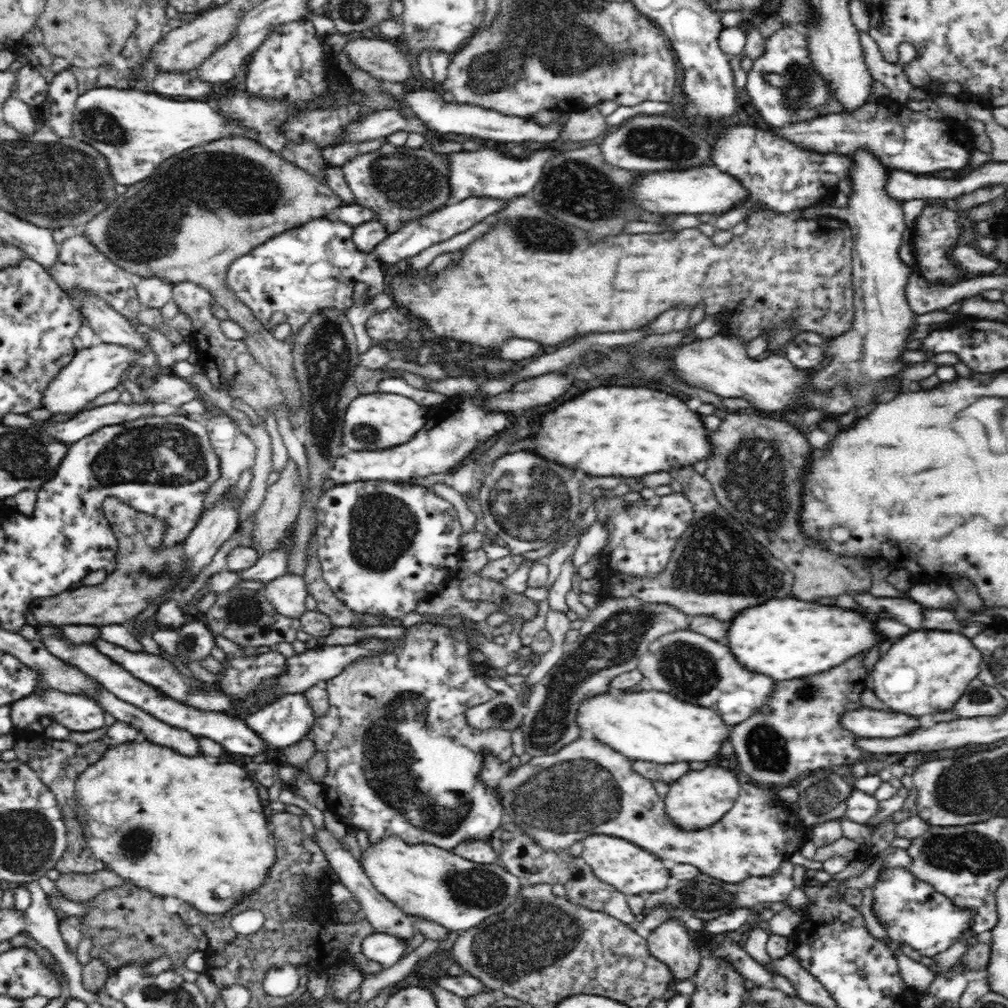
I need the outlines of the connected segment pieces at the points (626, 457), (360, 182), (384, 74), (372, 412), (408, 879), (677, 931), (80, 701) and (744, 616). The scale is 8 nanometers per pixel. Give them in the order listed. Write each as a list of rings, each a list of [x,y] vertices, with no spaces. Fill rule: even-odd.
[[[600,386],[594,390],[588,390],[586,394],[578,394],[572,400],[562,402],[562,406],[558,406],[554,412],[548,412],[542,418],[540,424],[540,432],[530,438],[528,442],[534,446],[532,450],[536,450],[542,458],[546,460],[554,460],[559,464],[564,464],[564,467],[573,468],[582,474],[589,474],[592,476],[623,476],[625,478],[638,478],[638,476],[646,476],[646,474],[654,474],[655,472],[672,472],[673,469],[680,469],[682,467],[696,466],[702,461],[707,460],[708,456],[712,454],[712,450],[708,452],[708,448],[704,448],[704,432],[708,432],[704,428],[704,422],[700,420],[700,416],[696,412],[692,412],[682,400],[678,400],[676,396],[670,396],[666,392],[658,392],[658,390],[650,390],[650,388],[626,388],[626,386]]]
[[[386,143],[378,150],[362,154],[341,170],[352,189],[354,203],[372,209],[374,219],[384,225],[386,234],[395,233],[404,223],[415,221],[455,201],[448,186],[449,164],[443,149],[412,149]]]
[[[374,37],[373,40],[368,40],[368,38],[358,38],[358,40],[352,40],[346,44],[346,52],[350,56],[350,60],[370,73],[372,77],[377,79],[379,82],[405,82],[413,76],[413,64],[409,56],[403,52],[399,46],[397,46],[397,41],[394,42],[382,42],[381,37]]]
[[[366,393],[356,397],[344,412],[343,445],[352,451],[366,449],[389,449],[394,445],[404,444],[408,436],[416,434],[425,423],[426,407],[414,400],[390,393]]]
[[[384,836],[382,840],[372,843],[362,856],[362,866],[366,875],[374,882],[374,887],[392,902],[396,902],[400,909],[409,915],[420,916],[422,919],[433,920],[447,928],[453,936],[460,931],[467,931],[479,925],[486,917],[505,910],[519,899],[521,886],[524,885],[515,874],[504,868],[501,863],[478,864],[456,853],[436,847],[428,843],[406,844],[396,836]]]
[[[666,916],[646,940],[651,955],[668,966],[676,980],[694,980],[701,967],[701,949],[696,943],[697,936],[690,932],[682,917]]]
[[[46,688],[43,696],[38,697],[35,693],[15,700],[11,705],[11,719],[14,729],[28,729],[34,721],[47,716],[50,719],[57,720],[68,731],[73,732],[92,732],[100,730],[105,726],[104,711],[94,699],[86,697],[86,695],[66,694],[54,689]]]
[[[794,597],[790,598],[776,598],[776,600],[768,600],[766,604],[762,604],[762,606],[754,606],[754,608],[748,608],[748,610],[744,610],[732,624],[730,624],[730,630],[728,630],[728,646],[730,646],[730,650],[732,650],[732,654],[736,656],[736,660],[741,664],[741,666],[746,666],[748,670],[754,670],[754,672],[758,672],[758,668],[760,668],[760,672],[764,672],[764,674],[770,674],[772,678],[776,678],[776,680],[792,680],[792,676],[808,676],[808,672],[820,672],[820,668],[828,668],[828,664],[836,664],[836,660],[844,660],[844,656],[852,656],[852,652],[860,652],[860,648],[868,648],[869,653],[870,648],[874,648],[874,646],[880,646],[882,642],[880,640],[884,640],[884,644],[889,642],[890,640],[884,636],[884,634],[880,634],[878,632],[877,622],[868,616],[862,616],[862,612],[858,612],[854,609],[848,608],[836,608],[834,605],[824,605],[820,606],[820,603],[806,601],[803,600],[794,600]]]

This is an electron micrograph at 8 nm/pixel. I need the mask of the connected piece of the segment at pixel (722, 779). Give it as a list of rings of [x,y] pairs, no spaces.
[[[708,766],[702,772],[690,770],[686,776],[682,776],[669,784],[669,791],[665,796],[664,807],[668,821],[684,831],[700,831],[716,824],[735,803],[740,794],[740,784],[734,772],[720,768],[720,766]]]

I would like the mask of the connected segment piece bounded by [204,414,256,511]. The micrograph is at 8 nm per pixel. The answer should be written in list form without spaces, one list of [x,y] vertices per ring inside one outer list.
[[[226,414],[214,417],[205,423],[210,444],[220,459],[220,478],[212,488],[208,488],[204,500],[206,511],[233,485],[244,470],[254,466],[256,447],[248,435],[242,433],[238,423]]]

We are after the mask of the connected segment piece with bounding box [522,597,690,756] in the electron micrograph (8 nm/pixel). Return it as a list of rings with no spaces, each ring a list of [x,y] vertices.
[[[635,597],[606,598],[588,612],[578,640],[565,643],[563,656],[527,698],[522,724],[525,752],[530,756],[552,754],[567,744],[588,736],[588,732],[582,732],[575,724],[581,702],[588,696],[605,695],[614,678],[636,669],[640,657],[660,636],[690,628],[690,618],[670,606],[671,604],[642,602]]]

